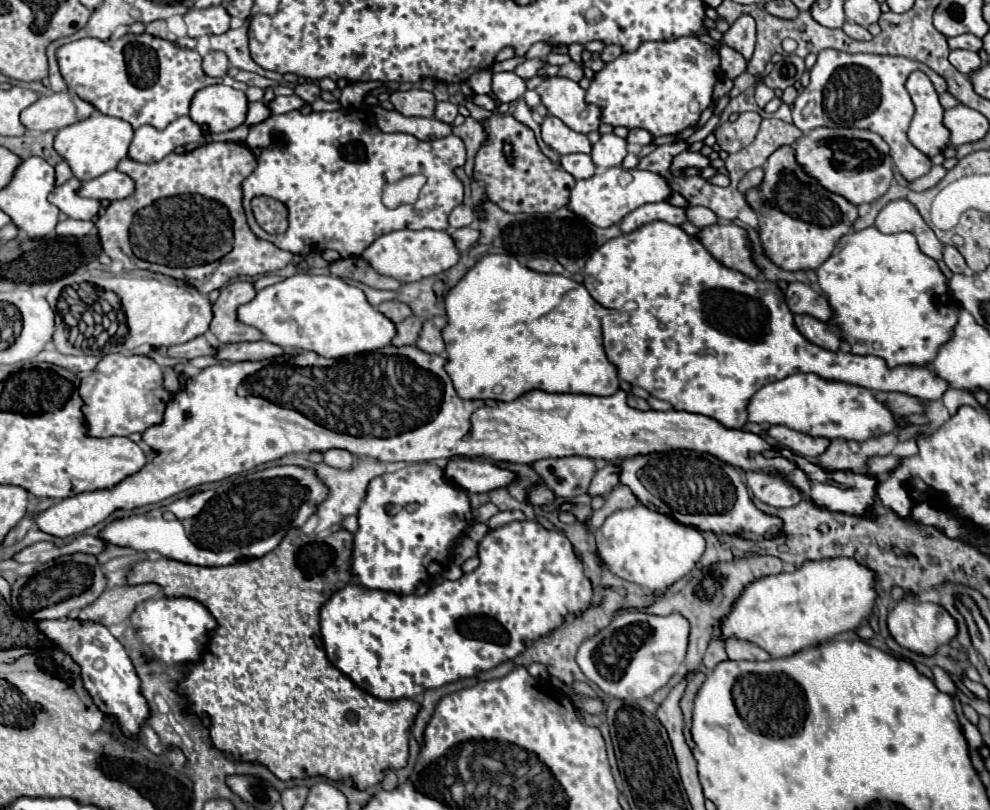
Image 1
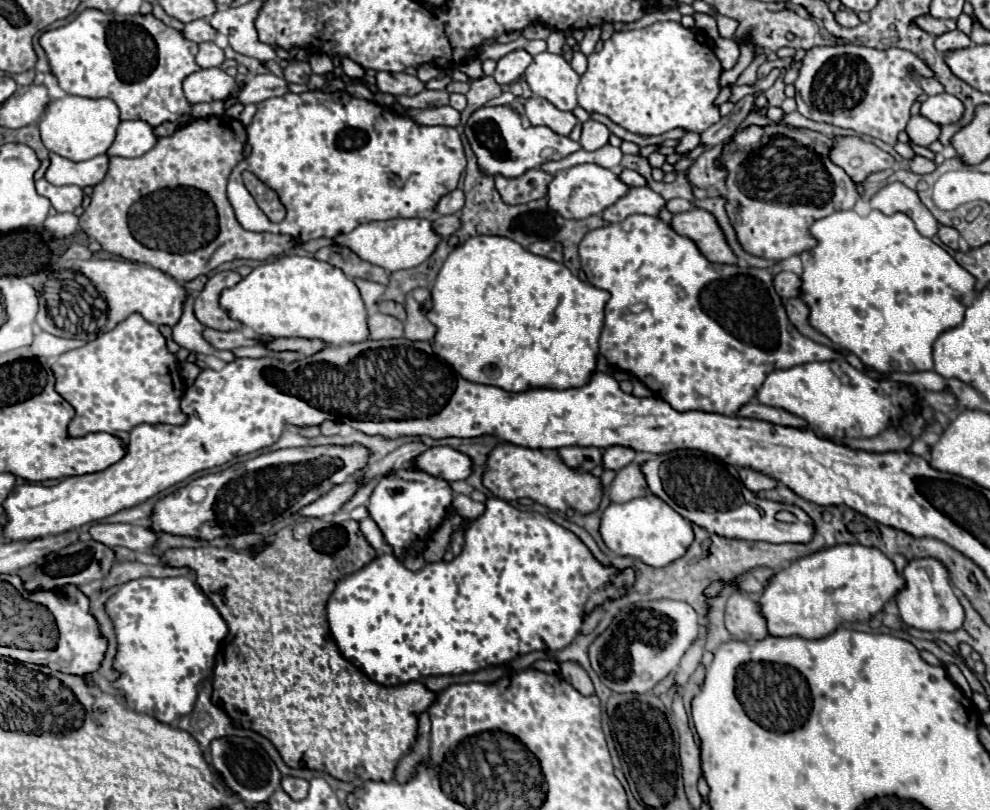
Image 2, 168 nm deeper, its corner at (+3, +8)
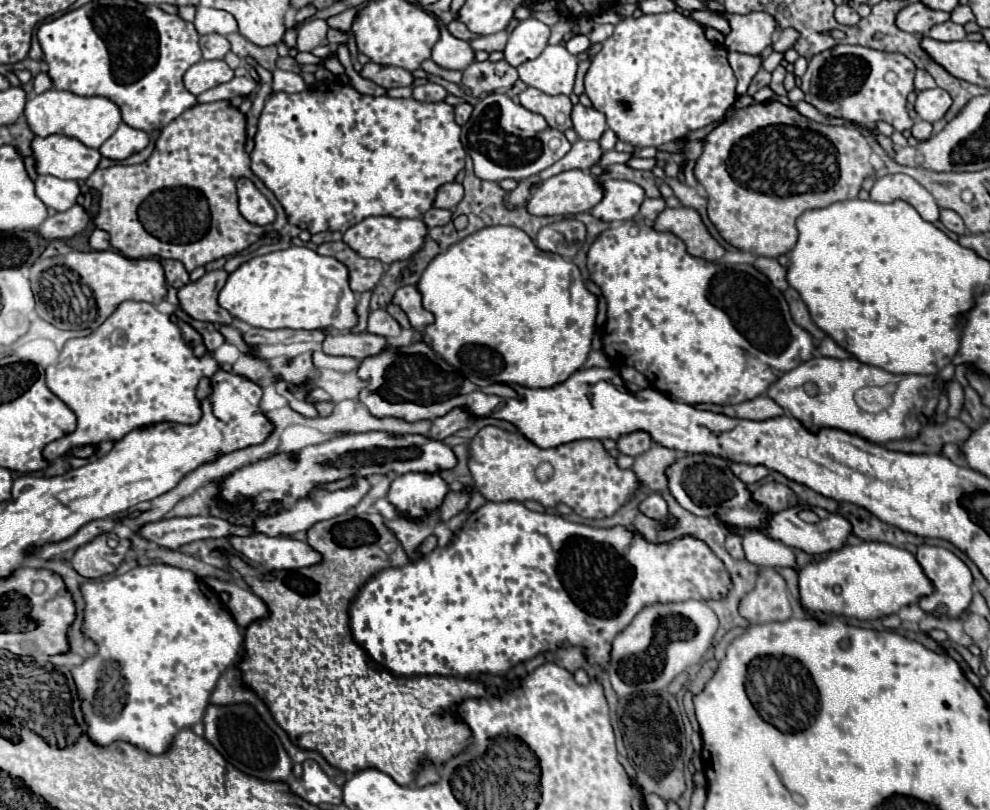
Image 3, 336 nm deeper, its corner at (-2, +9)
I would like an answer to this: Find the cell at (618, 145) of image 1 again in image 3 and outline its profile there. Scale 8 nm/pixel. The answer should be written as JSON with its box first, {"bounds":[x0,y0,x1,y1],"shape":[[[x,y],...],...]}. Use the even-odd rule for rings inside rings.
{"bounds":[573,104,607,140],"shape":[[[583,104],[573,106],[573,128],[581,140],[601,140],[603,132],[607,130],[605,116],[595,108],[585,108]]]}

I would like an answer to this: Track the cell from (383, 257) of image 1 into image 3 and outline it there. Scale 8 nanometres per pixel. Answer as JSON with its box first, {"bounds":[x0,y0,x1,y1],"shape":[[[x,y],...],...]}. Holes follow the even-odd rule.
{"bounds":[343,216,427,264],"shape":[[[371,216],[351,226],[343,234],[343,242],[349,244],[363,258],[375,258],[375,260],[381,260],[383,264],[393,264],[397,260],[409,260],[415,252],[419,252],[425,244],[425,236],[427,236],[427,226],[423,220],[399,220],[399,218],[389,218],[389,216],[377,216],[377,218]]]}

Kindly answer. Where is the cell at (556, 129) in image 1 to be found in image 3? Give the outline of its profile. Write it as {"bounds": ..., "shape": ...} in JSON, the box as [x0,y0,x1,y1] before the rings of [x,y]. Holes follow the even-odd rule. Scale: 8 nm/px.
{"bounds":[519,88,573,132],"shape":[[[527,88],[525,92],[519,94],[519,102],[529,112],[541,114],[547,120],[547,124],[559,132],[565,132],[573,126],[573,122],[571,122],[573,104],[571,104],[569,96],[563,96],[563,94],[549,96],[537,88]]]}

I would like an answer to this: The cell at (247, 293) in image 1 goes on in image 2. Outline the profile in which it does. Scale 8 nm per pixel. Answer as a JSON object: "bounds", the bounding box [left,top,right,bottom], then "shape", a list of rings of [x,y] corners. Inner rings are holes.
{"bounds":[194,271,242,331],"shape":[[[220,271],[206,281],[204,289],[198,293],[198,297],[194,301],[194,315],[202,325],[206,325],[210,329],[218,329],[218,331],[234,331],[234,329],[242,327],[240,321],[230,319],[228,313],[224,309],[220,309],[220,305],[218,305],[218,297],[220,297],[222,289],[234,287],[240,279],[242,277],[236,271]]]}

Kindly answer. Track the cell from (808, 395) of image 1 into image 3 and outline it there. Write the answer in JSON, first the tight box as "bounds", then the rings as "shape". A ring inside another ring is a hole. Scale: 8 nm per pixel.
{"bounds":[767,354,939,444],"shape":[[[817,354],[809,362],[785,372],[777,382],[773,382],[767,396],[793,414],[799,422],[805,422],[809,430],[837,428],[869,442],[883,444],[897,438],[913,438],[913,434],[917,434],[917,430],[933,418],[937,408],[937,392],[939,382],[935,376],[895,376],[885,370],[877,370],[875,366],[865,366],[853,358],[837,360]],[[865,386],[893,386],[891,406],[879,414],[863,412],[855,404],[853,394]]]}

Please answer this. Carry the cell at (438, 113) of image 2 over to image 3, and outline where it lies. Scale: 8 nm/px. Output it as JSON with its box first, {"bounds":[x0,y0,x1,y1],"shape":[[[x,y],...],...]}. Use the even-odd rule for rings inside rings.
{"bounds":[455,102,473,126],"shape":[[[467,102],[457,104],[457,106],[455,106],[455,122],[457,122],[459,126],[463,126],[463,124],[469,120],[471,112],[473,112],[473,106],[471,106],[471,104],[467,104]]]}

